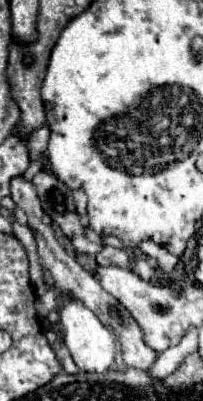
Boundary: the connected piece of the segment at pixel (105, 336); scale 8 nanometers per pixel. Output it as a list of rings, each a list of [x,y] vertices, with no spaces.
[[[67,300],[63,304],[63,310],[59,314],[59,328],[63,332],[63,342],[69,348],[75,364],[79,366],[79,370],[83,372],[107,372],[109,368],[113,368],[115,362],[115,346],[113,346],[113,334],[99,322],[99,318],[87,310],[83,304],[79,304],[79,300]]]

